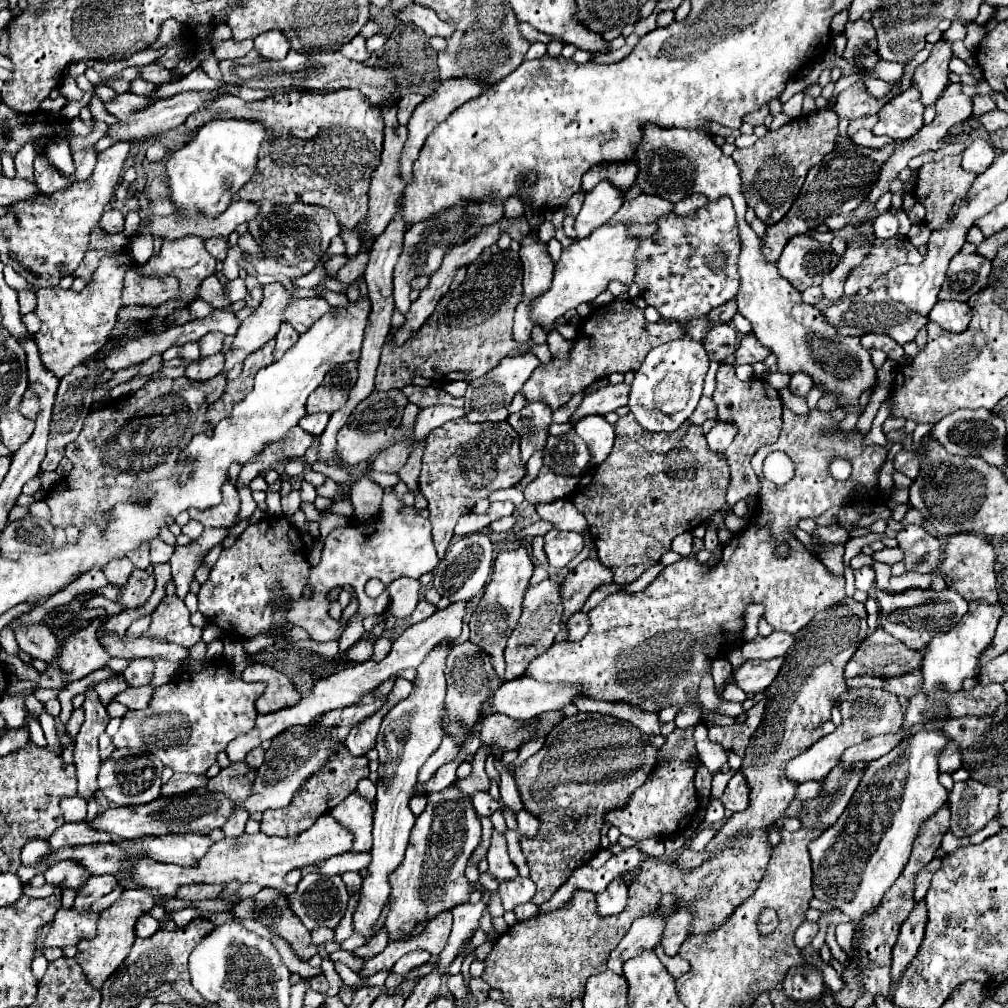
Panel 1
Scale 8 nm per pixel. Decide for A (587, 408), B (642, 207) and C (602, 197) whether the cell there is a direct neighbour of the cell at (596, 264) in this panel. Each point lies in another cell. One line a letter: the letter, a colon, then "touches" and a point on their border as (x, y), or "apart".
A: apart
B: touches (617, 223)
C: touches (592, 232)

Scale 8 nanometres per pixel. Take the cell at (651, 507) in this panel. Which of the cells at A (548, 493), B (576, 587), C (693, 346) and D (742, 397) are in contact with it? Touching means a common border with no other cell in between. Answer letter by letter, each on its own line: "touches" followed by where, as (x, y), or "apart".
A: touches (575, 487)
B: touches (607, 568)
C: touches (655, 431)
D: touches (730, 478)

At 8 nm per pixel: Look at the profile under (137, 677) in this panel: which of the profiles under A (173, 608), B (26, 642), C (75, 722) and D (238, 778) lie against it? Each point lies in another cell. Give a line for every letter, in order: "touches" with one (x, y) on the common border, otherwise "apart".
A: apart
B: apart
C: apart
D: apart

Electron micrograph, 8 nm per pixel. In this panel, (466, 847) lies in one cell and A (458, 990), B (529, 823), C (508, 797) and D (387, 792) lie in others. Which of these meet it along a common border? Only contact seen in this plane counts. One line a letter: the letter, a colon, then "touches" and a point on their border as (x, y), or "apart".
A: apart
B: apart
C: apart
D: touches (401, 861)

